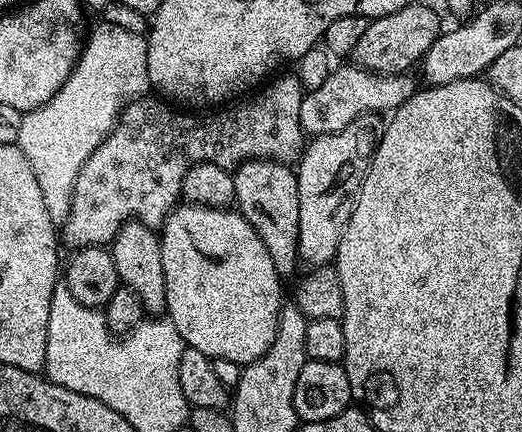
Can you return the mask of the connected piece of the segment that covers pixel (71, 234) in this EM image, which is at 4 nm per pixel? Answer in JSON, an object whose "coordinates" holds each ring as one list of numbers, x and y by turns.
{"coordinates":[[293,73,277,78,262,88,267,90,259,89,251,102,235,110,211,113,211,118,197,118,197,113,183,112,162,100,129,103,118,115,110,137,88,156,78,173,70,214,60,226,65,245,67,242,71,248,105,247,113,243,119,228,131,220,151,228,161,227,179,205,184,176,201,162,227,168,252,158,297,163,304,149,300,124,304,87]]}

